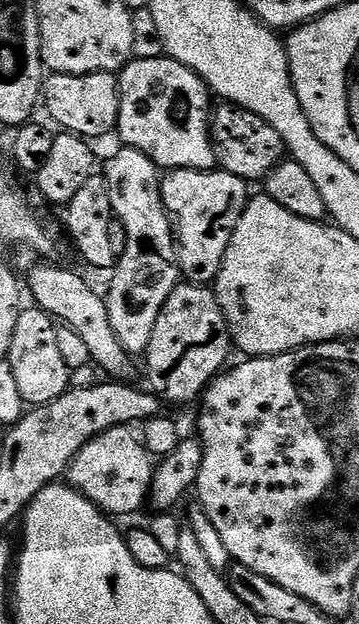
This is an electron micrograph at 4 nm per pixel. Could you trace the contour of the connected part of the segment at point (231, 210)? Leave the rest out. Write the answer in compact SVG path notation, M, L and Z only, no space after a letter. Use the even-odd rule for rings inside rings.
M170 169L162 176L161 194L165 210L175 215L175 244L177 246L177 267L180 276L194 285L212 286L216 282L231 235L243 215L245 206L251 200L250 186L241 177L215 169Z

